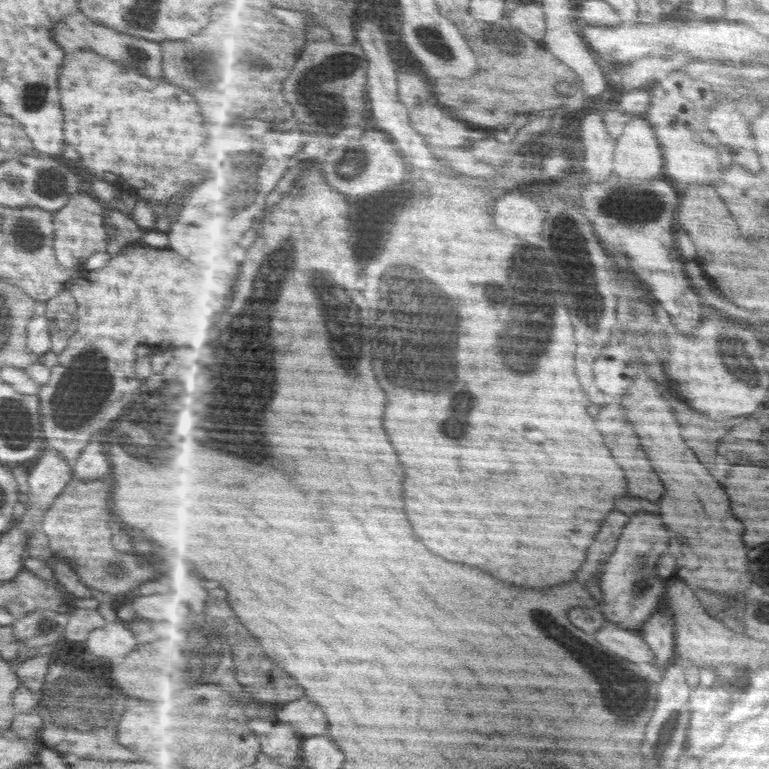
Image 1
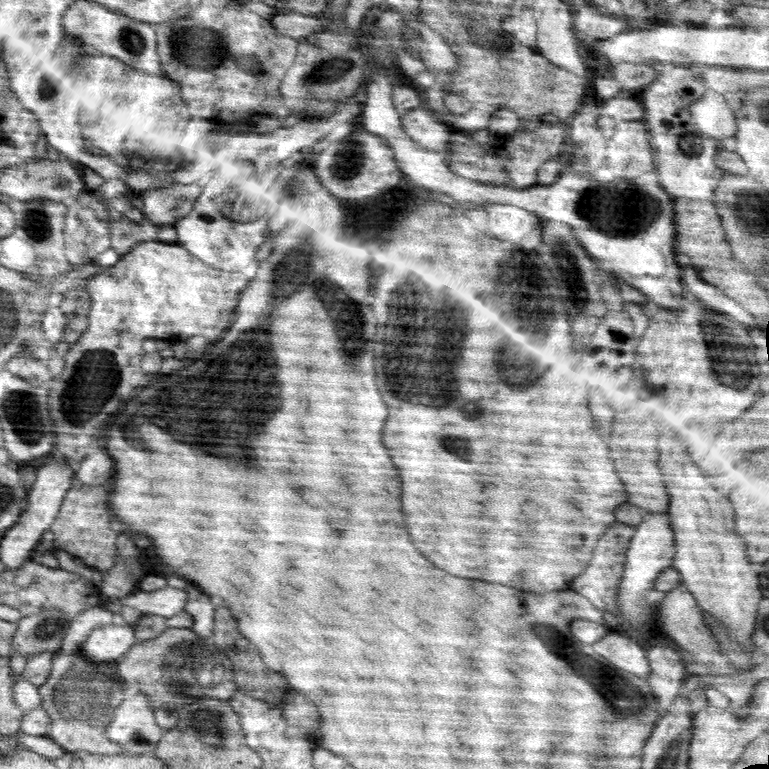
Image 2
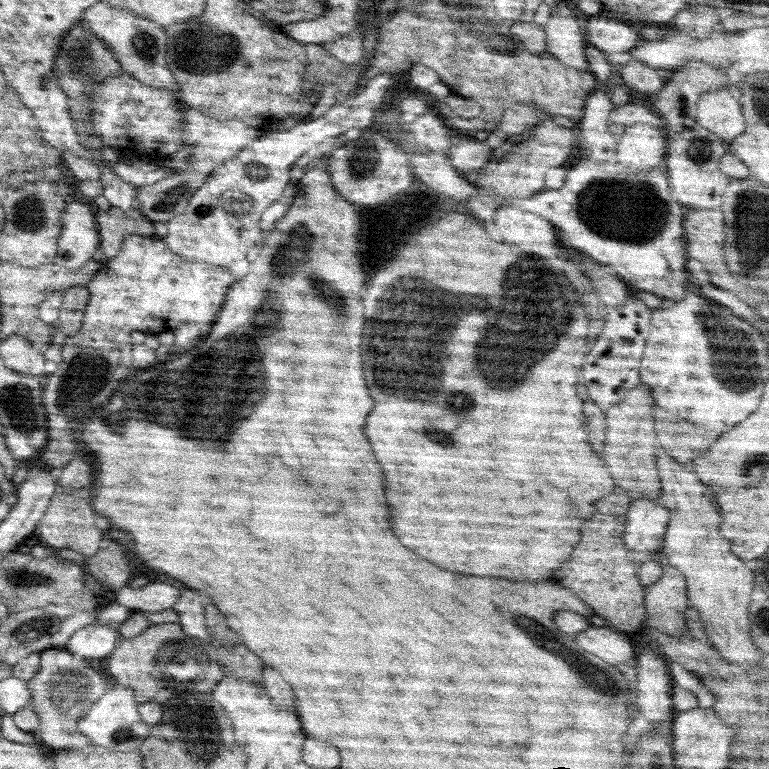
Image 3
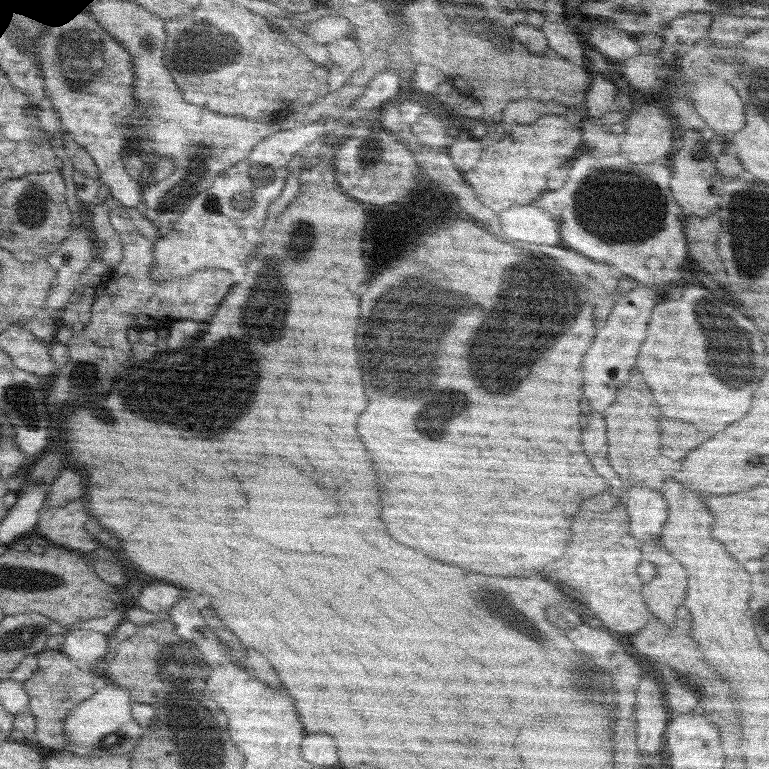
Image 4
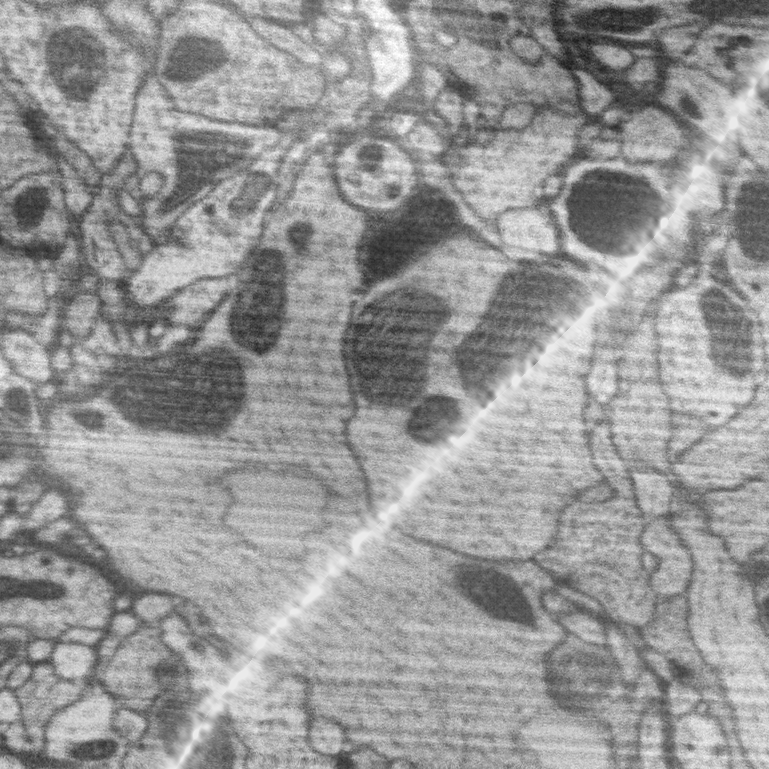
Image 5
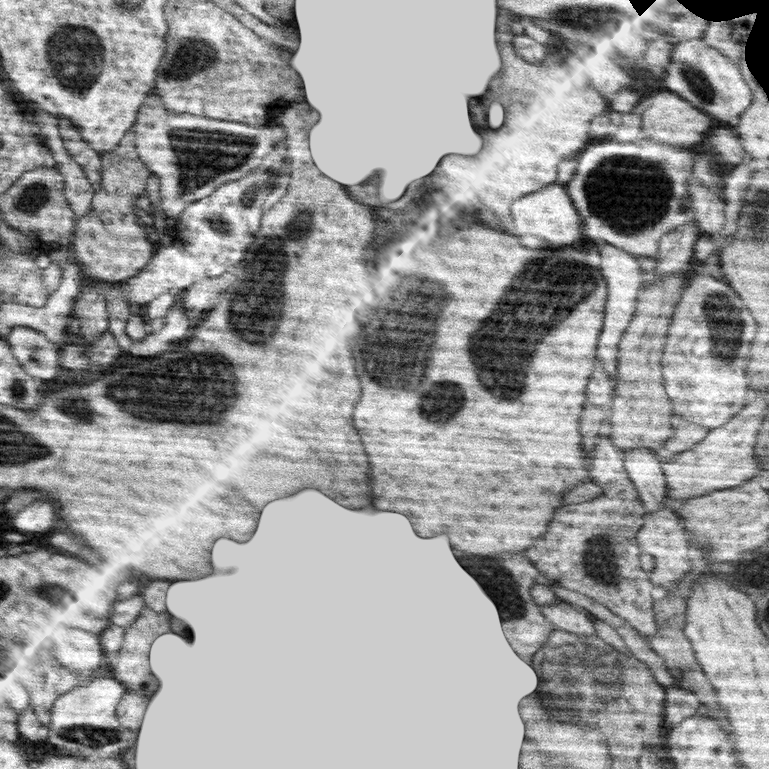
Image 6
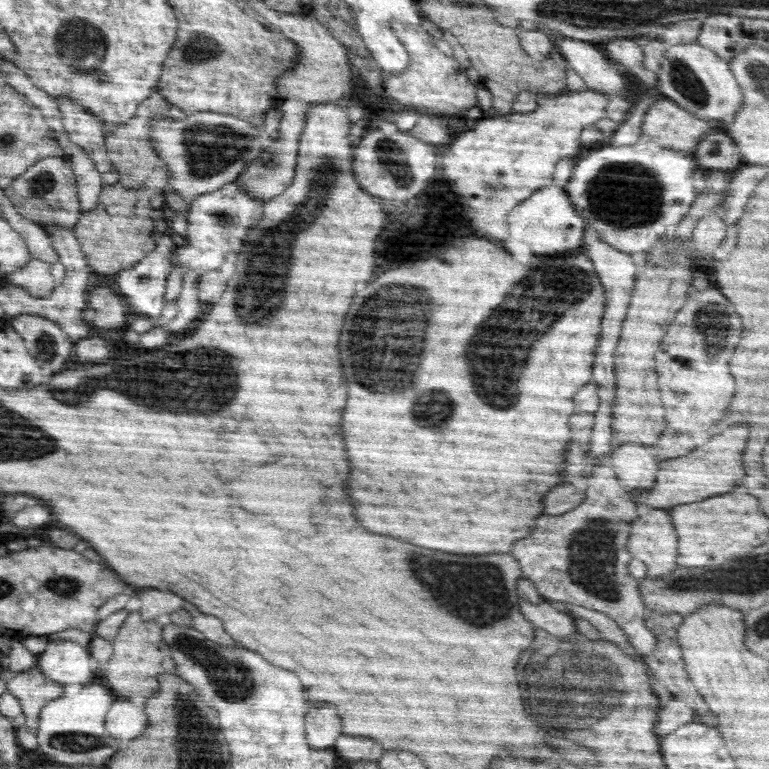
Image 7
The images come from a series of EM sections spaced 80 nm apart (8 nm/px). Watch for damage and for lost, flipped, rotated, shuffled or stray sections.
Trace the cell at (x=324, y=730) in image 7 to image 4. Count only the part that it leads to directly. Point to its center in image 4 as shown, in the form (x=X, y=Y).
(x=319, y=749)

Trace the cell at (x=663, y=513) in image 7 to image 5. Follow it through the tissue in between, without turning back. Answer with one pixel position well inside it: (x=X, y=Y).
(x=674, y=569)

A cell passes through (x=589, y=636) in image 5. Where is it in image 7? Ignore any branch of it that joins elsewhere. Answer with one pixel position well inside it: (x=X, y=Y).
(x=544, y=616)

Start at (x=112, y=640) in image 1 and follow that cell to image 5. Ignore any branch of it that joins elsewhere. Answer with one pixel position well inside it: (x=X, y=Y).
(x=74, y=662)

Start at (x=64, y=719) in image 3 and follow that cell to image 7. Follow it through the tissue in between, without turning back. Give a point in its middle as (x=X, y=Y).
(x=31, y=687)

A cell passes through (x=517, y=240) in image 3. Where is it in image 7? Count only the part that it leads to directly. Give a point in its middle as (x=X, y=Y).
(x=548, y=221)

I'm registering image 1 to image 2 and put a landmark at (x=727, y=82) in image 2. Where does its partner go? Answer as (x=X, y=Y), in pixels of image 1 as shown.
(x=737, y=77)

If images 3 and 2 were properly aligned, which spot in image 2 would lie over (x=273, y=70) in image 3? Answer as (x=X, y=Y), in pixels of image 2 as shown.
(x=264, y=65)

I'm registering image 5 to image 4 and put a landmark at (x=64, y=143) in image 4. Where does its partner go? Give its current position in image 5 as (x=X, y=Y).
(x=58, y=151)

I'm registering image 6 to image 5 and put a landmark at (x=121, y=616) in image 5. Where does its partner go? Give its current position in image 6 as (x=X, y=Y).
(x=133, y=601)

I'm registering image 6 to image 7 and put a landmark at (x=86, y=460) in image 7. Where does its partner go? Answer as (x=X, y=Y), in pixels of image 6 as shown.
(x=80, y=467)

